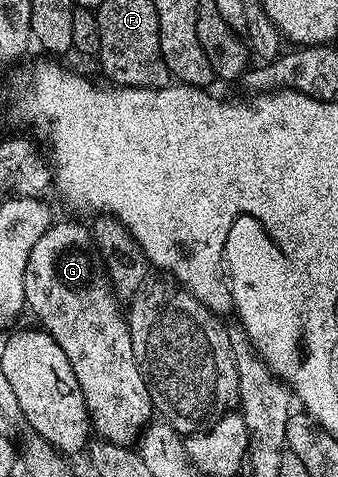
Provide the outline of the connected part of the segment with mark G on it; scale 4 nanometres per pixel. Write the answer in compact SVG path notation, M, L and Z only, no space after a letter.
M54 221L47 228L47 232L43 232L43 236L39 236L39 240L35 244L35 248L31 248L31 260L27 260L27 272L25 273L25 304L26 307L38 318L40 325L46 334L50 334L59 344L59 348L63 348L63 352L67 356L67 360L71 364L71 368L75 372L75 380L79 380L79 388L83 392L83 400L85 406L89 410L89 421L91 430L98 439L114 442L120 446L129 446L138 441L139 435L144 431L147 423L154 417L153 401L147 392L147 384L143 380L143 376L137 367L137 357L131 348L131 332L129 331L129 323L126 315L117 305L119 299L112 286L109 285L109 277L105 274L105 263L97 248L93 244L93 236L88 225L80 226L77 222L57 222Z

